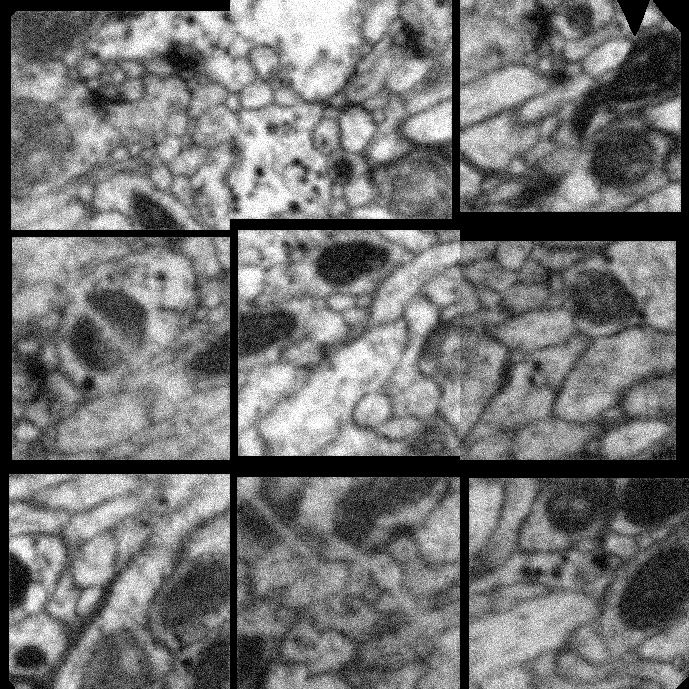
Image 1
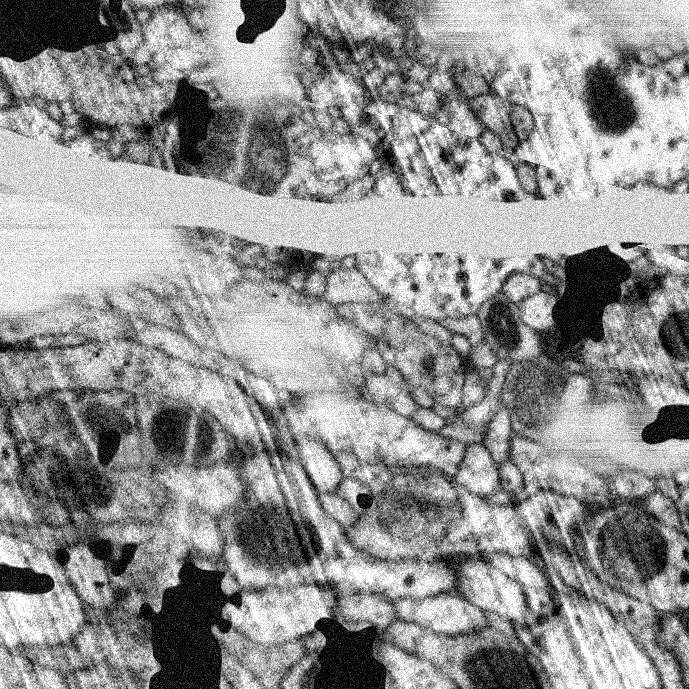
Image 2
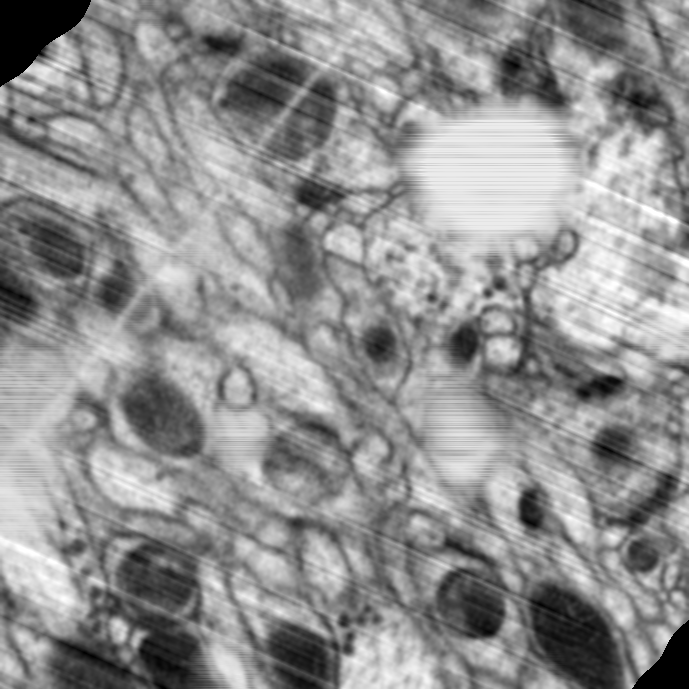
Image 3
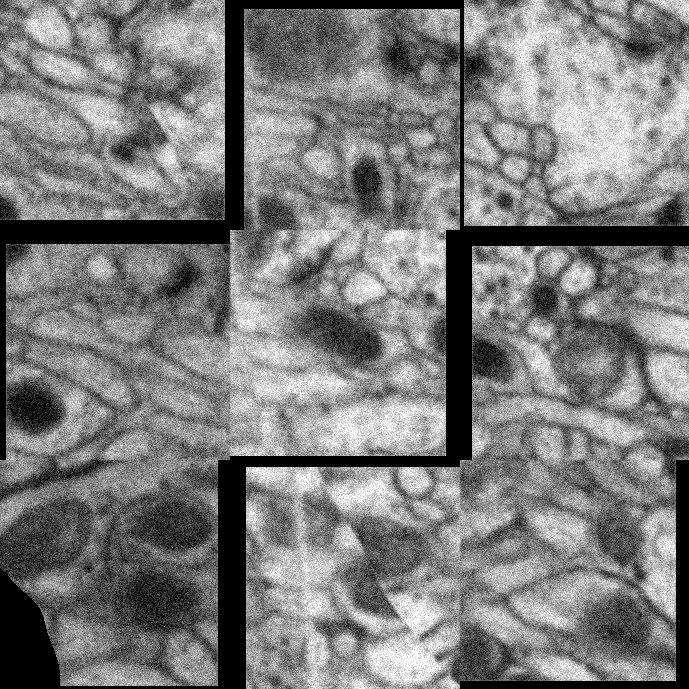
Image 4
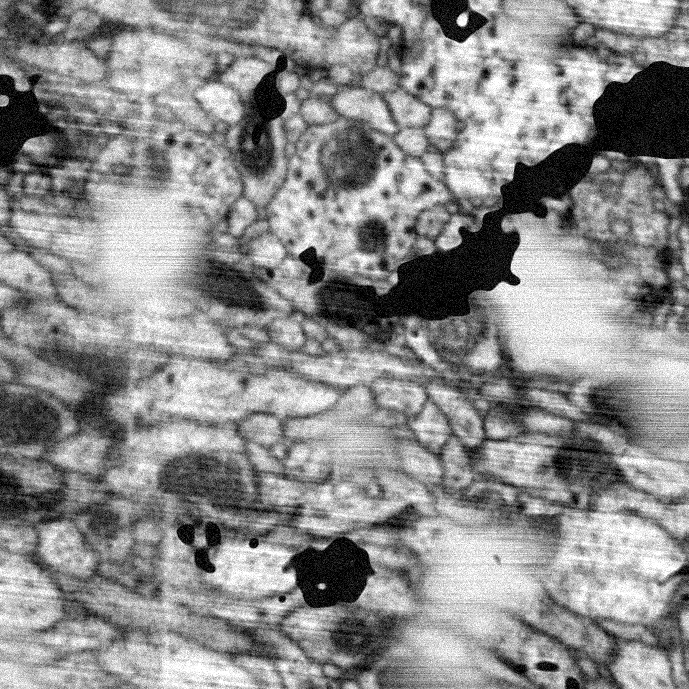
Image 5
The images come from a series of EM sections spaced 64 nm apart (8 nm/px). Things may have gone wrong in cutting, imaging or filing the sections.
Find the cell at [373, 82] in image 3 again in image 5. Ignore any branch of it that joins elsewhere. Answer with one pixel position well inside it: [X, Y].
[223, 104]

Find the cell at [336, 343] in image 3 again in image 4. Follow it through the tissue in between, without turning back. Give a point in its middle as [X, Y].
[407, 376]

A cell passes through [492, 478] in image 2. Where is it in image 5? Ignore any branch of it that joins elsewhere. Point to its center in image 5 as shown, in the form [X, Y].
[408, 397]

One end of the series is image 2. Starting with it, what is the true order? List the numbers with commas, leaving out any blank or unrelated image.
2, 3, 4, 1, 5

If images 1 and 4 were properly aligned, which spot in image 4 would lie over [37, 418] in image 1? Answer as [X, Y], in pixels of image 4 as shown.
[159, 308]

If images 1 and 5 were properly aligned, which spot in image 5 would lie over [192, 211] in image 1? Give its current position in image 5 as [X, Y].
[287, 150]

